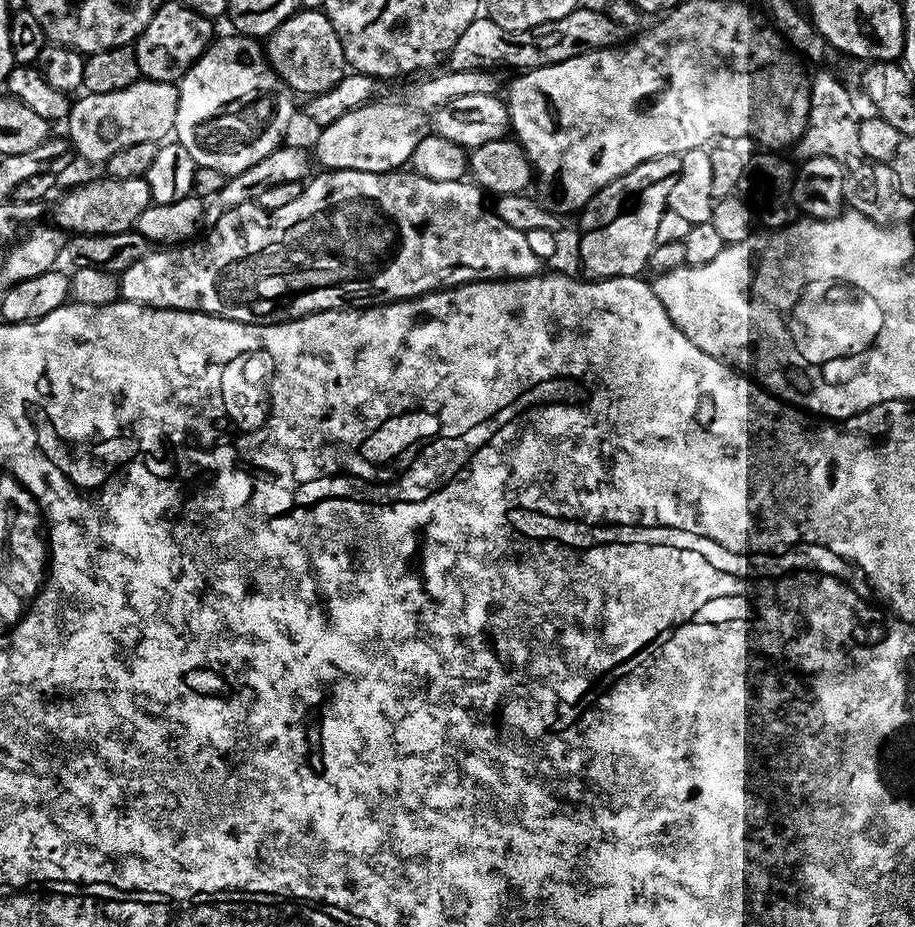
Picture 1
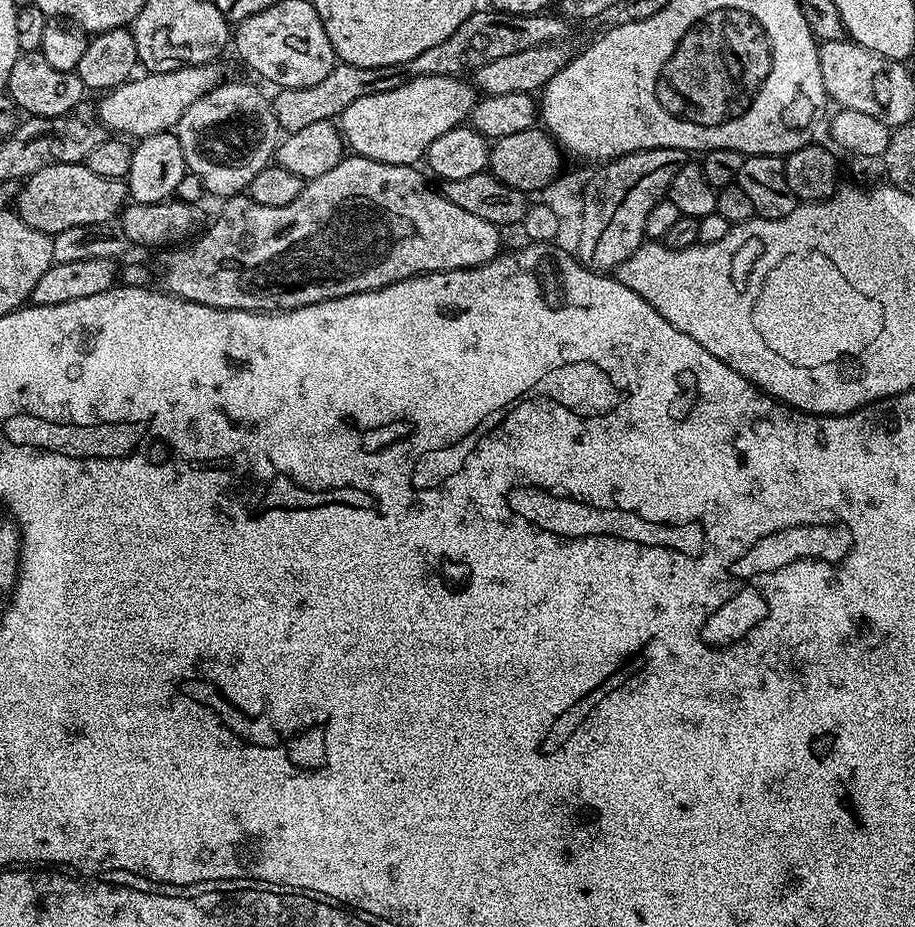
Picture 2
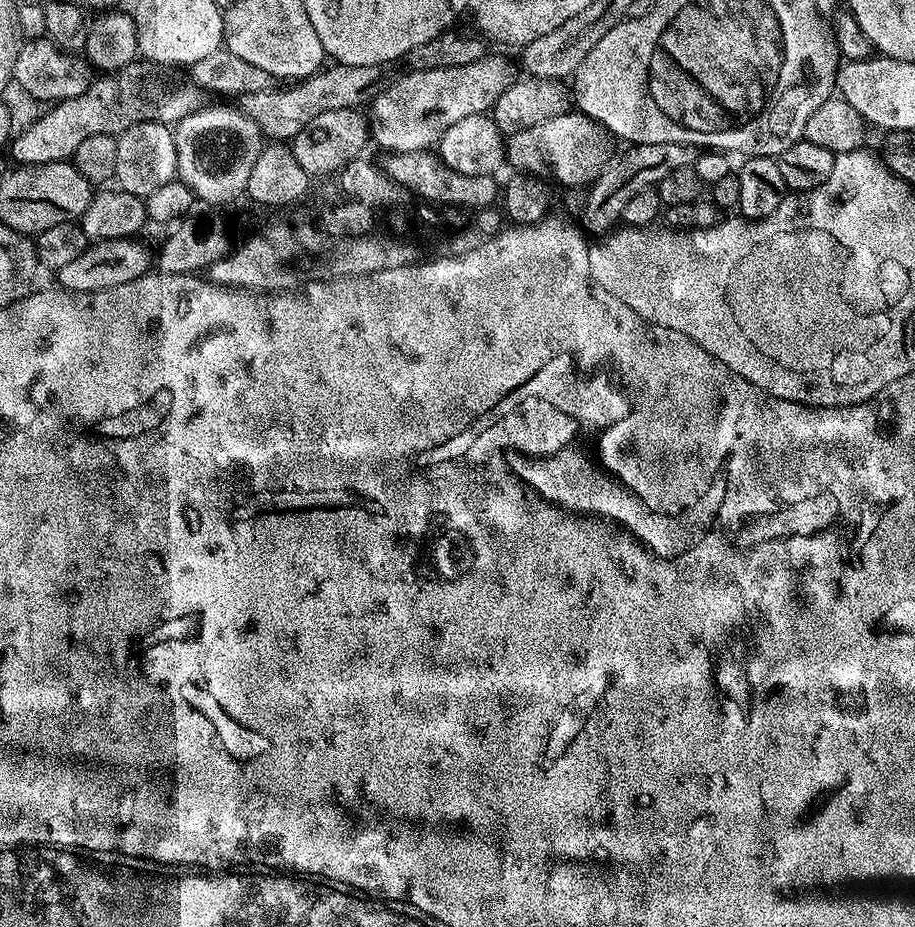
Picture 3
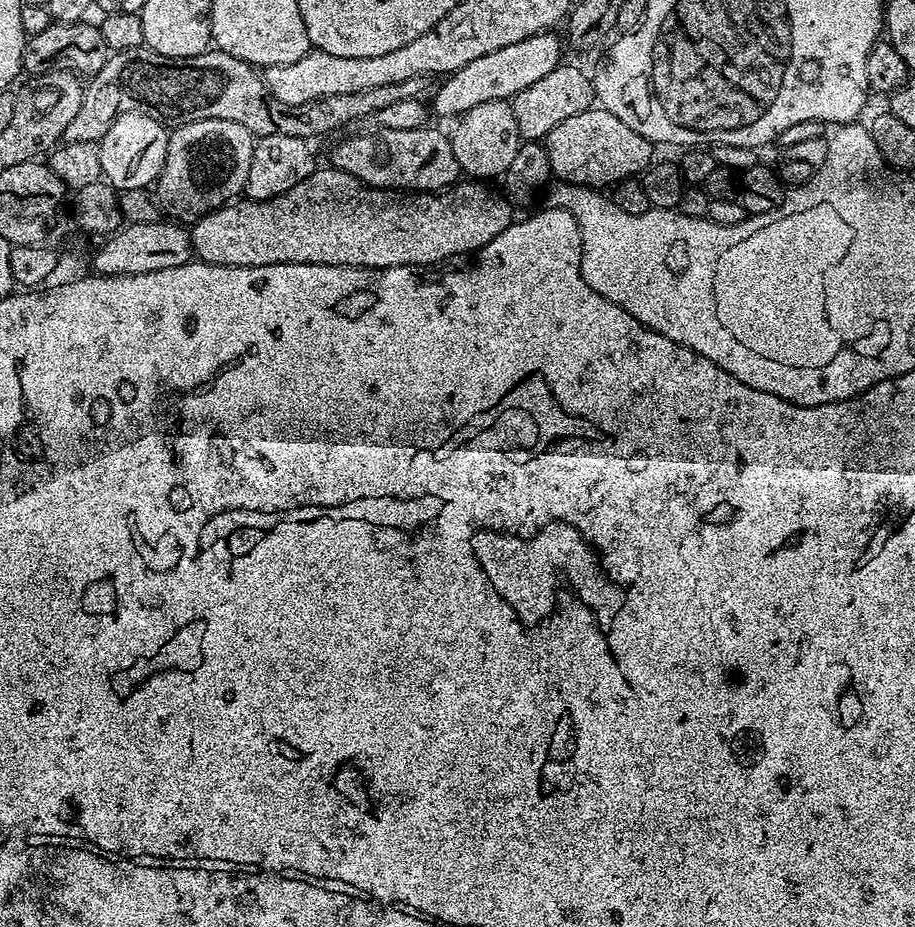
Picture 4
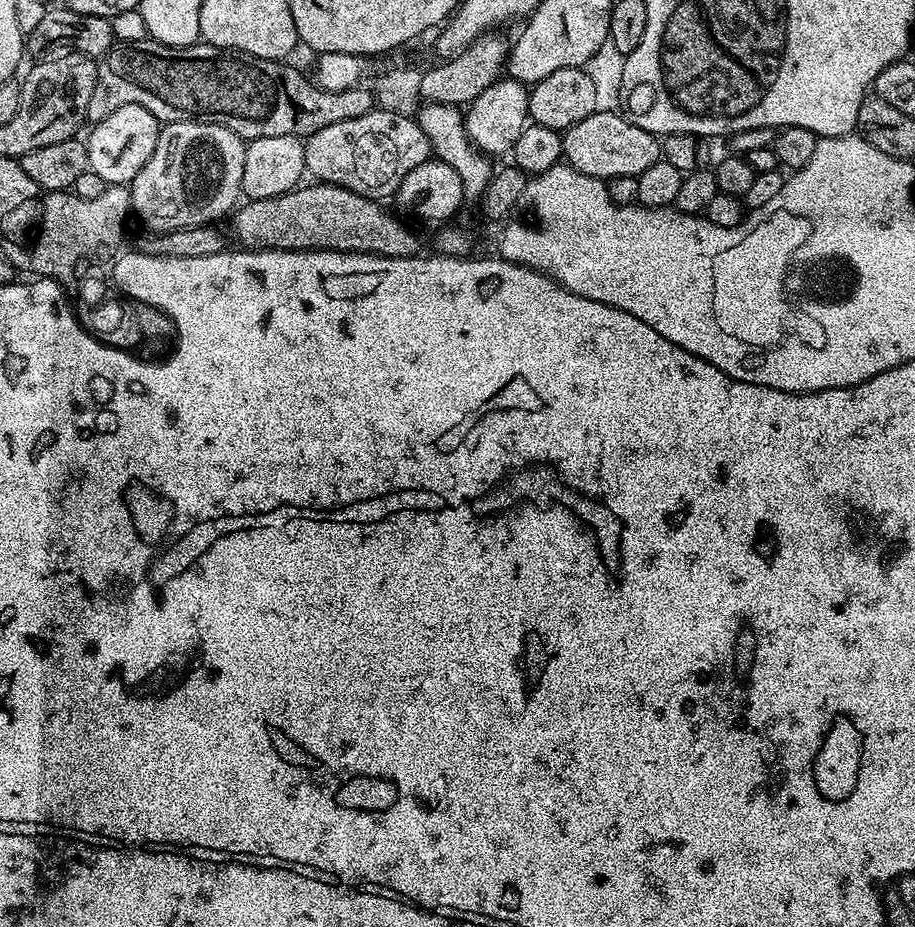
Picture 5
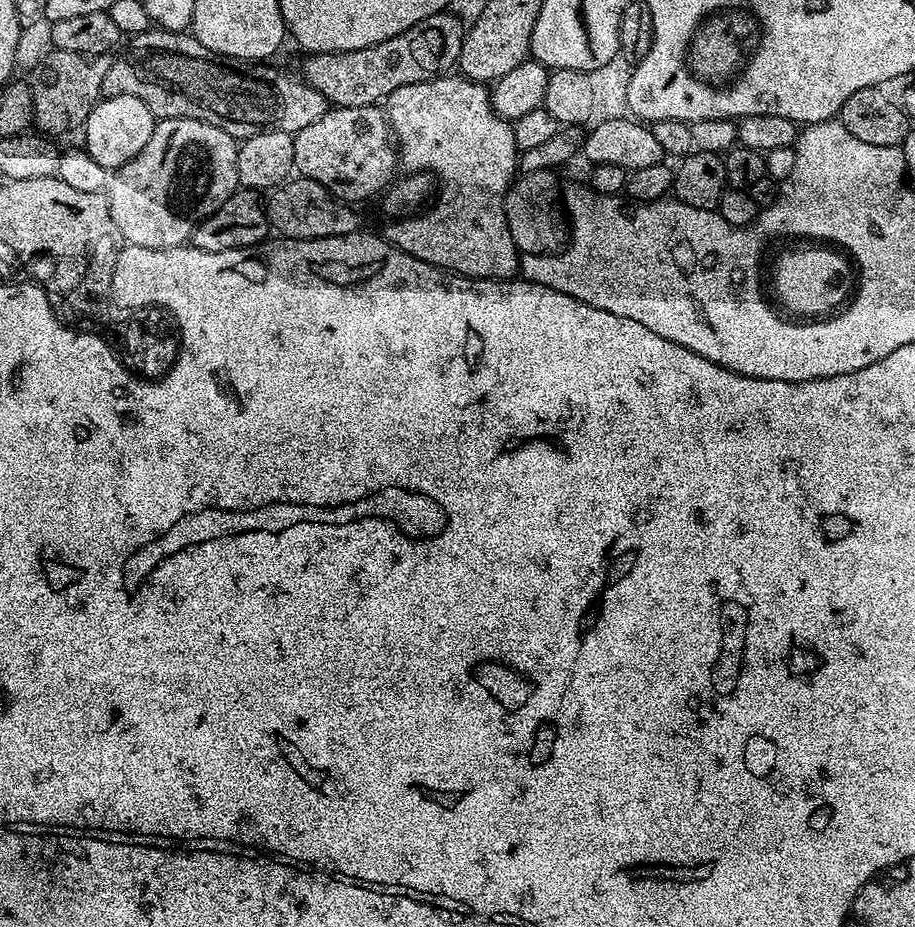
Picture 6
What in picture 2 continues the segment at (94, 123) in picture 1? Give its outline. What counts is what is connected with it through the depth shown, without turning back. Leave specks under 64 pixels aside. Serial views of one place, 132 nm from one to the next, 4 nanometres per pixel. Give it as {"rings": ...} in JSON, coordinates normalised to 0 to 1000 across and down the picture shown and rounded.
{"rings":[[[236,67],[213,69],[185,78],[150,81],[108,105],[107,128],[119,143],[130,145],[136,149],[187,142],[196,134],[199,123],[203,123],[203,119],[212,114],[216,106],[221,106],[242,90],[243,82],[238,70]]]}

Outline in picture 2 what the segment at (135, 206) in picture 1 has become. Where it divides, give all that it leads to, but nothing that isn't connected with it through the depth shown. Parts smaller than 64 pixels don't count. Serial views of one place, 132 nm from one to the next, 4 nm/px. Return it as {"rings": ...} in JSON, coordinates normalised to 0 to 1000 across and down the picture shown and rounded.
{"rings":[[[95,176],[56,177],[23,197],[15,228],[24,235],[24,239],[37,244],[37,248],[60,252],[68,248],[77,248],[77,244],[98,244],[126,238],[136,228],[140,215],[140,201],[136,194],[111,192],[111,188],[103,188],[103,183],[98,183]]]}

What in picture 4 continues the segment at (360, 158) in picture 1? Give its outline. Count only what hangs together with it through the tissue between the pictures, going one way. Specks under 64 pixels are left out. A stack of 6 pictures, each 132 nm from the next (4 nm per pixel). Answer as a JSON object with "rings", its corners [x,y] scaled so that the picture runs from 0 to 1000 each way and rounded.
{"rings":[[[602,33],[589,35],[587,39],[579,41],[570,41],[570,45],[562,45],[562,50],[549,50],[549,54],[540,54],[540,58],[531,58],[527,63],[518,63],[518,67],[514,67],[509,71],[505,71],[498,78],[493,79],[489,83],[490,86],[481,96],[478,94],[477,99],[477,117],[474,112],[474,121],[481,125],[502,126],[508,121],[513,121],[518,114],[522,114],[527,110],[536,110],[537,108],[558,109],[561,104],[565,104],[570,97],[575,97],[575,93],[580,93],[583,88],[588,88],[588,84],[592,84],[596,80],[601,80],[601,76],[605,76],[614,67],[612,60],[612,43]]]}

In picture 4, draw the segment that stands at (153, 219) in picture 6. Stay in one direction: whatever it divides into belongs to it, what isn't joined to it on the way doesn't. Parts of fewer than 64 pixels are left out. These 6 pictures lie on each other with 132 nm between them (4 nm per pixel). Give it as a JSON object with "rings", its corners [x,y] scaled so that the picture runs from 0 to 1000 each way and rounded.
{"rings":[[[222,129],[189,137],[181,175],[168,200],[176,230],[192,239],[210,239],[257,217],[267,206],[269,188],[273,188],[277,154],[275,143],[250,129]]]}

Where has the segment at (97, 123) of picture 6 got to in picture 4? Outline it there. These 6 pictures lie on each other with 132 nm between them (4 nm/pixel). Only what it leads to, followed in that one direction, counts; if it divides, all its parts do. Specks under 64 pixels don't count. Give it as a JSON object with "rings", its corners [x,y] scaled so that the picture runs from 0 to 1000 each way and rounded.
{"rings":[[[136,121],[129,125],[120,140],[116,140],[114,148],[107,152],[113,193],[132,208],[169,200],[181,175],[185,146],[180,135],[160,123]]]}

